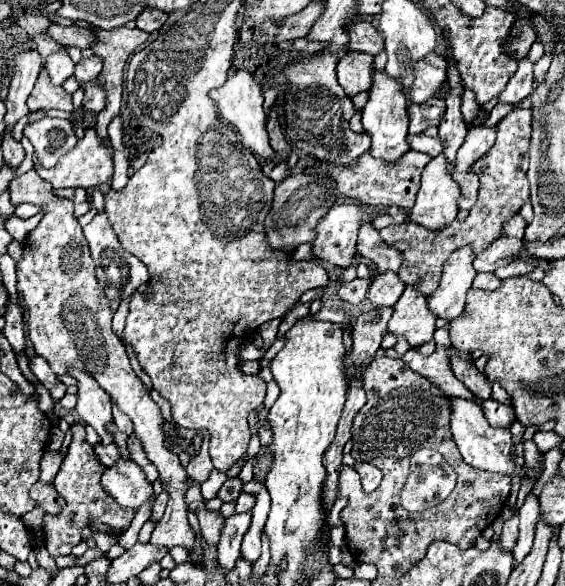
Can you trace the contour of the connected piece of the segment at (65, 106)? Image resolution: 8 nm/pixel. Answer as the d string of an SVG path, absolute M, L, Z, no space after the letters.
M46 69L40 72L35 89L33 89L31 97L27 99L27 107L29 107L29 111L39 111L39 109L61 109L67 113L73 111L71 95L67 95L63 91L63 87L51 85Z

